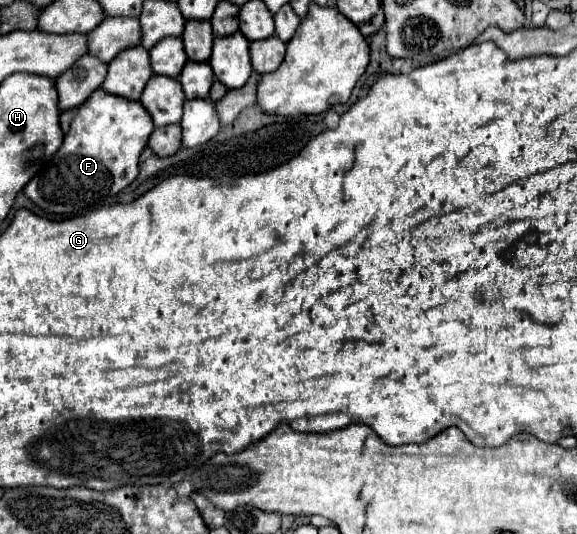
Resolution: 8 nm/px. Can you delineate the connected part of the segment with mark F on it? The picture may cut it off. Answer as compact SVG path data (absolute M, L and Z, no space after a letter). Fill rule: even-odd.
M94 91L80 107L60 115L64 143L46 167L24 187L28 199L56 215L82 215L98 207L98 201L112 197L138 177L138 161L144 151L154 121L140 101L130 101L108 91Z

